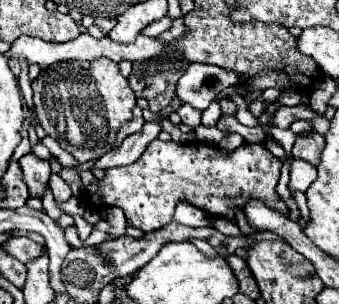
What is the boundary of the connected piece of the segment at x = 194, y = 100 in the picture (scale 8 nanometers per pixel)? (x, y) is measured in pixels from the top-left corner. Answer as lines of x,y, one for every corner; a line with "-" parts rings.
190,64
176,86
176,96
198,110
206,110
210,102
230,86
238,84
234,72
226,72
212,64

